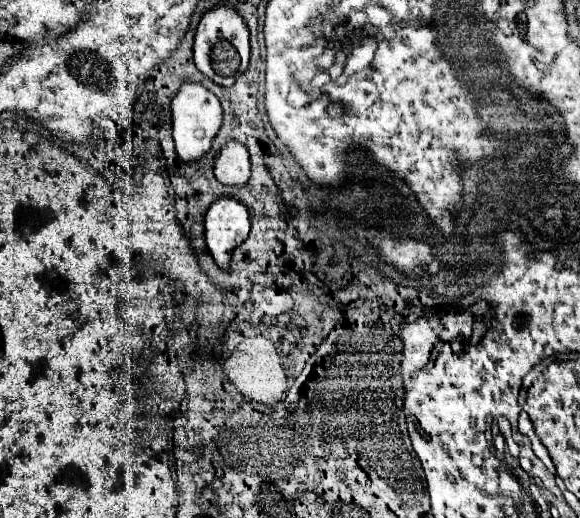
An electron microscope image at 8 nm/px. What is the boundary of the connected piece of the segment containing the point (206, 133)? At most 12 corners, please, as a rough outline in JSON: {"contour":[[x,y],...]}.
{"contour":[[182,84],[172,100],[176,152],[196,162],[222,126],[216,96]]}

